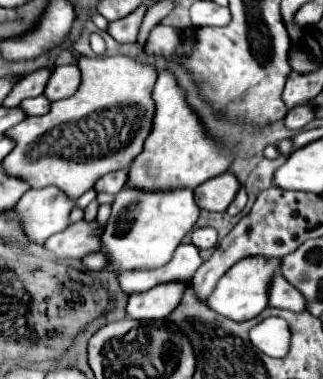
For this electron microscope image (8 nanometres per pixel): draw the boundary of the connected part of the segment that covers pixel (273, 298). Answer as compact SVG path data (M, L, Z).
M278 272L276 276L272 276L272 286L268 288L268 306L282 308L282 310L292 310L292 312L302 312L302 310L306 310L306 300Z

